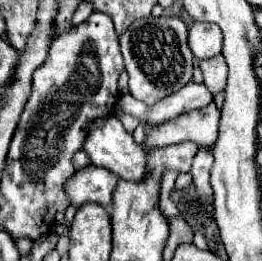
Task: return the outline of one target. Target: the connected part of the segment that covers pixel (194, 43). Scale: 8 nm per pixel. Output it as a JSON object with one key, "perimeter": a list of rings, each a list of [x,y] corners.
{"perimeter":[[[192,22],[188,28],[188,46],[192,54],[198,60],[208,60],[216,54],[220,54],[220,28],[216,24],[206,24],[206,22]]]}

